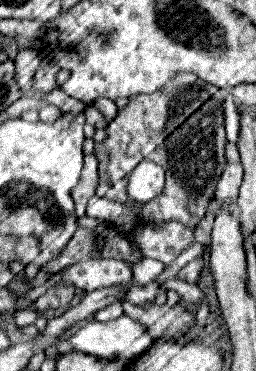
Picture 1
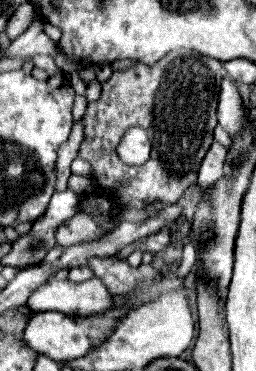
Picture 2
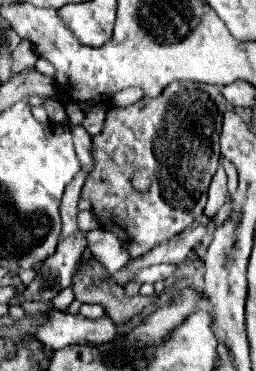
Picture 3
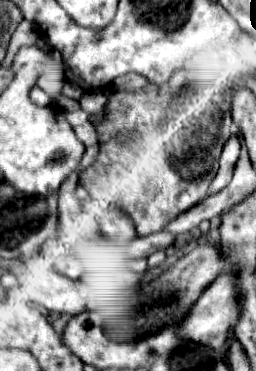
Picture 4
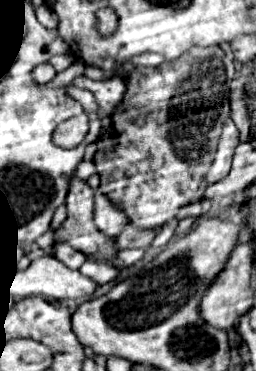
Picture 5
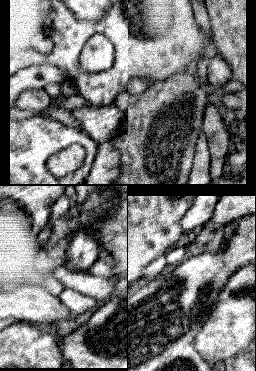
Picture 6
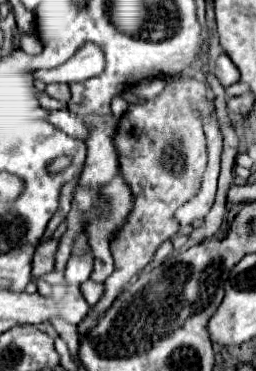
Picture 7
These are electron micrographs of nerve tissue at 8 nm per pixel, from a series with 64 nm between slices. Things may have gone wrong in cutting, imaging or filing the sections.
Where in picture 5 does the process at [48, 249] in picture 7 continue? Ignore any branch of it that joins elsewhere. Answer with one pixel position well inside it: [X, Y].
[80, 232]

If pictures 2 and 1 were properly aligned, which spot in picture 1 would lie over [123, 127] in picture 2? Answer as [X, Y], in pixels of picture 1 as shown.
[135, 164]

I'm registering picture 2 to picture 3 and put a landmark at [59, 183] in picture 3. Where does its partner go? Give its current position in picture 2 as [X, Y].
[54, 147]

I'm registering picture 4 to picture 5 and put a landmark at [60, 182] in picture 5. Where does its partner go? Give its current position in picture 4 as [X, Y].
[49, 207]

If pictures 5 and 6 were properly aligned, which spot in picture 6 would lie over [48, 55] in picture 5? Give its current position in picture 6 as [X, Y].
[42, 82]

